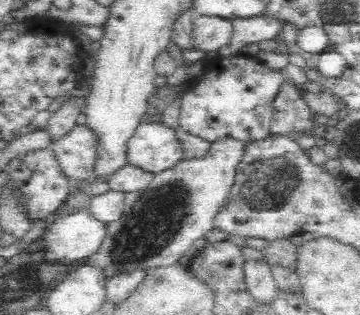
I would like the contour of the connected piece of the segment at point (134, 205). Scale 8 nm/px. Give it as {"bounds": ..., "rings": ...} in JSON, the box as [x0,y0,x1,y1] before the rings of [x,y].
{"bounds":[88,138,247,275],"rings":[[[223,138],[210,143],[207,152],[200,157],[181,159],[167,170],[152,176],[151,182],[131,193],[122,193],[124,211],[122,218],[107,226],[103,244],[88,260],[101,267],[105,275],[115,274],[145,266],[149,268],[171,266],[180,260],[181,254],[191,249],[195,240],[214,229],[216,214],[225,206],[225,202],[235,186],[237,165],[243,160],[247,143],[235,138]]]}

